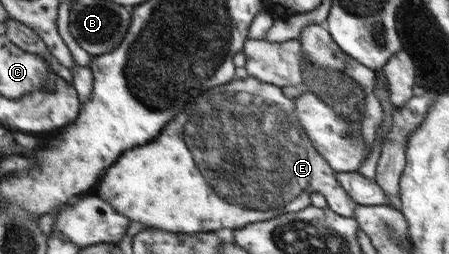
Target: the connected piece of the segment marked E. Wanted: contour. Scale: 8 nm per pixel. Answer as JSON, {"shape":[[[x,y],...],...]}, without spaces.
{"shape":[[[250,76],[248,79],[236,79],[222,87],[212,88],[205,95],[206,97],[200,97],[198,105],[192,105],[192,109],[188,109],[188,113],[175,117],[176,121],[171,121],[172,125],[168,124],[168,127],[164,128],[164,133],[156,141],[152,140],[152,143],[148,143],[148,145],[138,146],[138,149],[130,149],[128,153],[120,156],[120,159],[104,173],[95,189],[95,194],[132,218],[132,221],[140,221],[146,227],[164,228],[168,231],[189,234],[200,233],[200,231],[232,233],[258,221],[268,221],[268,219],[274,219],[280,215],[298,213],[312,205],[314,193],[323,194],[329,207],[336,210],[336,213],[342,217],[354,217],[355,210],[359,208],[358,203],[356,200],[352,200],[351,195],[340,185],[338,172],[328,162],[328,158],[318,150],[318,146],[310,138],[310,134],[305,131],[304,121],[298,118],[296,99],[290,99],[284,93],[282,86]]]}

